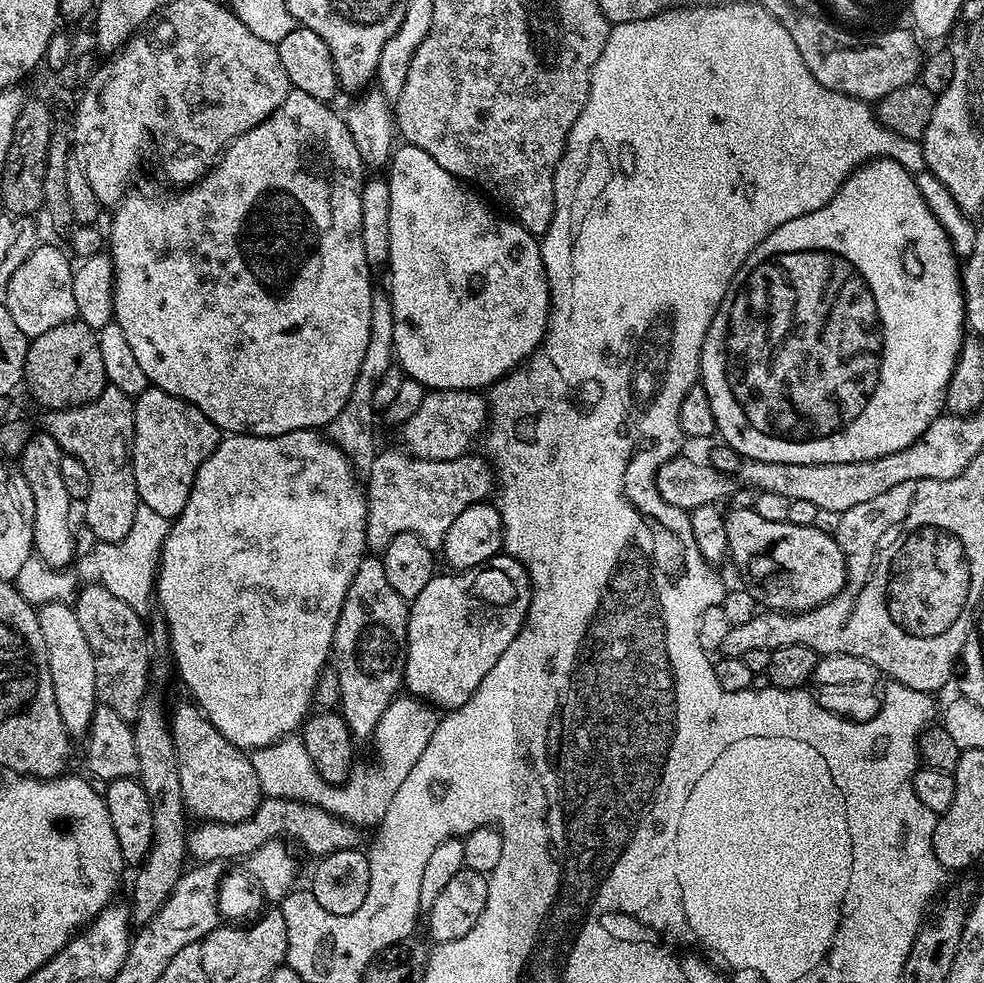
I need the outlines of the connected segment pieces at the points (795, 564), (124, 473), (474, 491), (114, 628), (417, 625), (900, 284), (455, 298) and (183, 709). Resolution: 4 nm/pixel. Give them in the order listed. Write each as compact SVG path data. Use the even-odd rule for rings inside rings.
M735 508L725 515L728 555L731 563L740 567L740 572L748 576L752 592L764 603L765 609L774 612L811 612L814 608L824 608L834 597L844 591L844 581L848 579L848 564L842 550L831 531L823 532L820 526L794 526L787 520L770 522L761 518L753 508Z
M105 386L102 394L94 398L94 402L86 402L77 408L57 408L43 413L43 431L54 438L54 442L60 447L65 456L78 458L86 470L90 470L90 494L82 501L84 508L84 524L93 533L95 539L102 543L117 543L130 531L134 523L134 514L140 506L138 486L134 482L132 473L132 454L130 441L134 434L134 414L136 406L133 397L122 394L122 390L111 386Z
M377 451L372 469L366 474L366 545L373 553L380 554L395 536L412 532L428 548L439 549L454 518L466 506L487 501L493 495L494 469L483 455L469 454L456 460L418 460L407 451L399 451Z
M99 582L84 584L75 594L74 607L78 626L82 626L82 634L86 634L86 643L94 657L97 701L110 706L124 720L135 720L140 703L150 692L150 645L145 621Z
M507 554L448 575L452 576L433 575L422 594L409 603L404 663L403 687L440 710L461 708L478 690L482 678L524 627L532 597L528 571Z
M881 158L870 160L867 164L861 164L859 168L849 174L840 184L838 194L822 206L822 210L814 210L810 214L802 214L798 218L790 218L778 230L767 233L764 239L757 243L754 251L742 262L738 274L730 282L726 290L726 298L722 298L722 306L714 314L710 322L710 330L706 334L706 342L702 346L702 358L700 359L700 380L703 383L706 394L710 398L710 410L714 410L714 422L719 439L732 447L745 461L761 460L762 462L798 462L799 464L833 464L834 462L866 462L874 458L882 458L886 454L894 454L906 446L910 446L930 426L930 422L941 415L944 408L944 391L950 382L950 374L954 370L954 362L960 353L960 344L966 335L966 317L964 315L964 285L962 283L962 264L956 255L954 246L942 230L938 218L926 206L922 194L918 194L916 177L909 169L903 167L896 160Z
M401 143L399 147L392 153L391 160L386 165L386 179L390 186L390 254L386 271L392 275L392 288L390 287L390 295L392 298L392 313L394 314L394 360L398 367L404 371L405 377L410 380L416 380L424 387L425 390L435 390L445 392L446 390L488 390L497 380L507 376L509 372L520 367L533 352L539 348L544 336L548 333L548 314L552 310L552 299L550 298L550 290L548 289L548 279L546 278L546 270L542 262L542 254L540 253L540 240L529 234L522 225L516 223L515 219L507 218L503 220L500 216L495 216L477 195L471 187L466 186L465 181L459 180L456 176L451 176L446 170L442 170L442 166L438 166L438 162L434 162L434 158L430 158L430 154L426 154L426 150L418 150L418 146L413 144Z
M195 703L180 704L170 712L178 778L182 778L184 807L200 822L237 824L248 820L260 805L262 793L249 757L222 735Z

